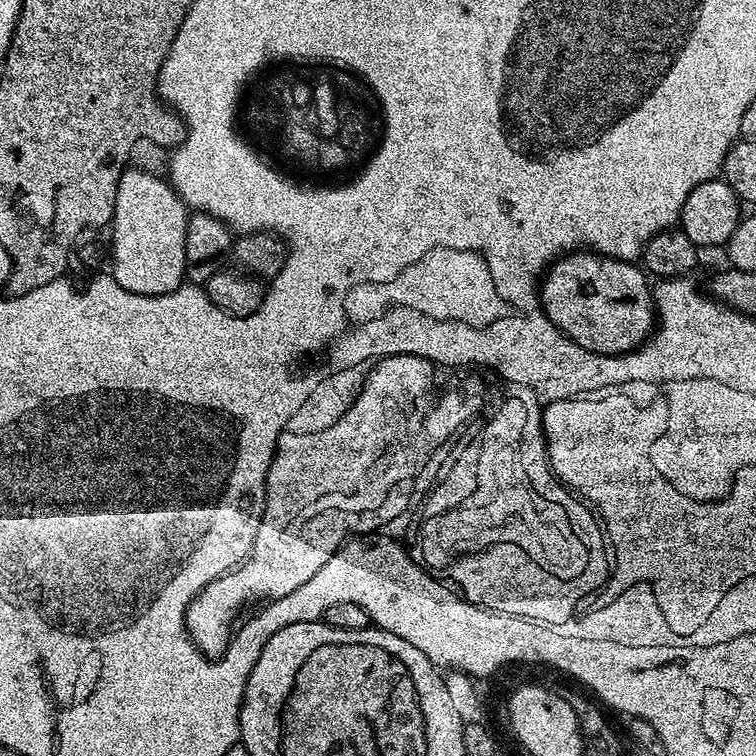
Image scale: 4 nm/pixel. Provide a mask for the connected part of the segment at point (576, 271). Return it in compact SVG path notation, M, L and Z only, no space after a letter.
M573 250L561 255L543 273L538 295L544 312L571 340L578 342L578 346L599 356L623 356L640 347L658 324L654 292L650 284L648 288L647 279L649 277L645 269L635 263L616 260L613 256L602 256L591 250Z

